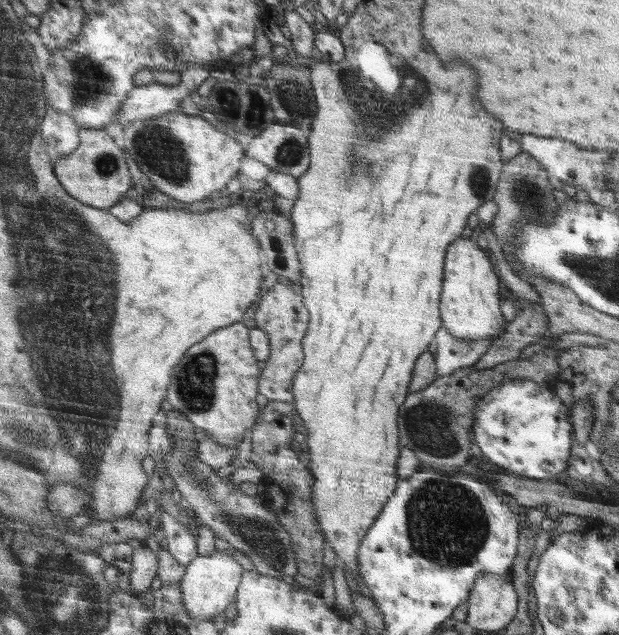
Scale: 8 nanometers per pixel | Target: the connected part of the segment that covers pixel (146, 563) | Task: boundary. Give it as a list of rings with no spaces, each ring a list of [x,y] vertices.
[[[154,545],[137,547],[132,556],[132,572],[129,574],[131,591],[140,593],[150,589],[152,580],[157,577],[157,566]]]

